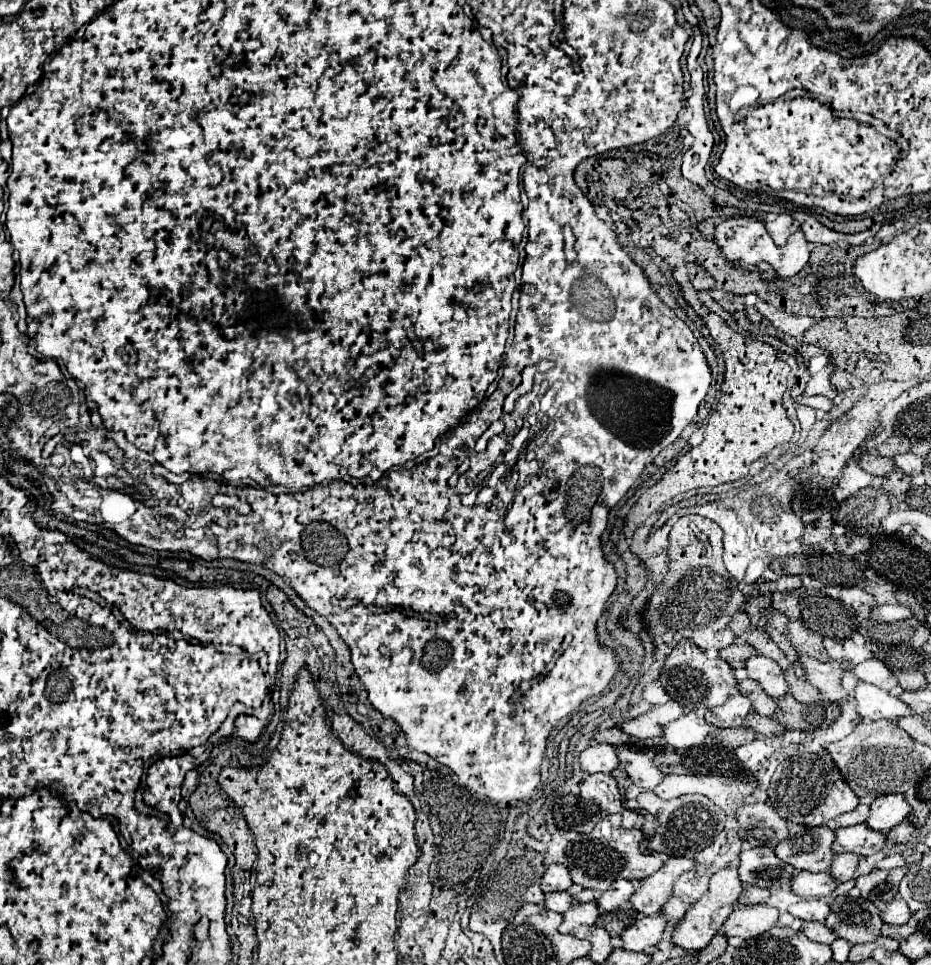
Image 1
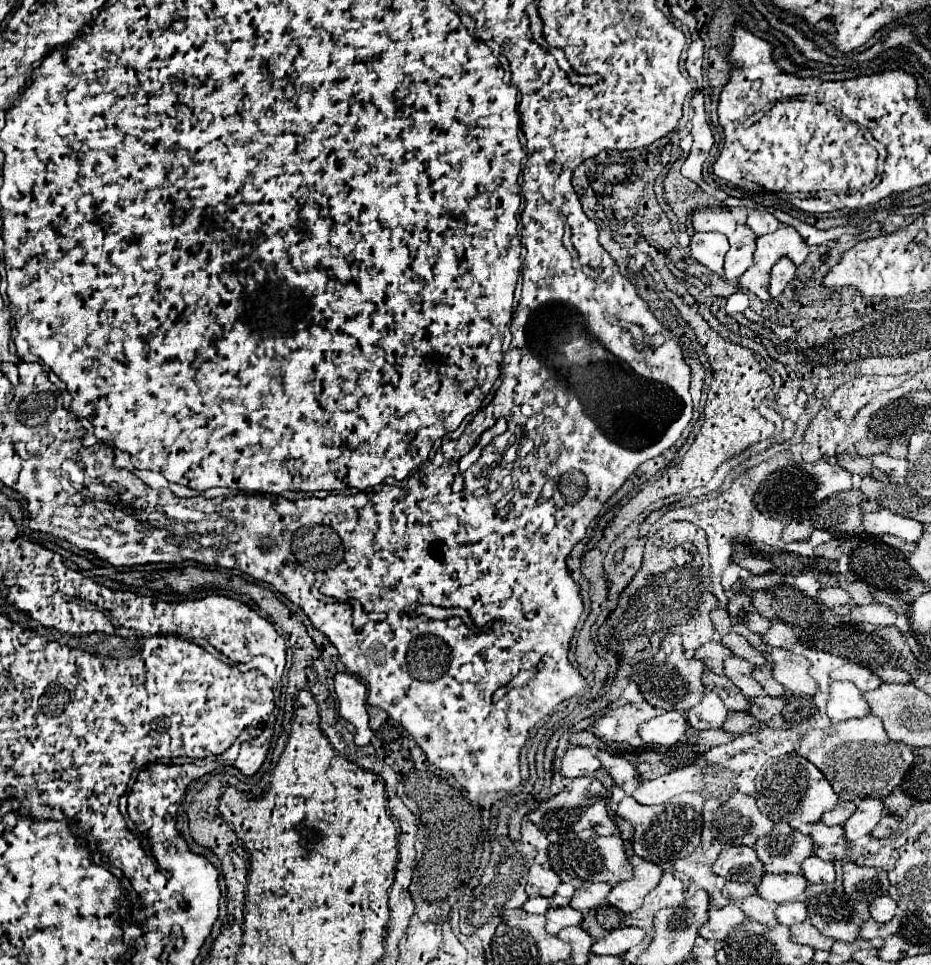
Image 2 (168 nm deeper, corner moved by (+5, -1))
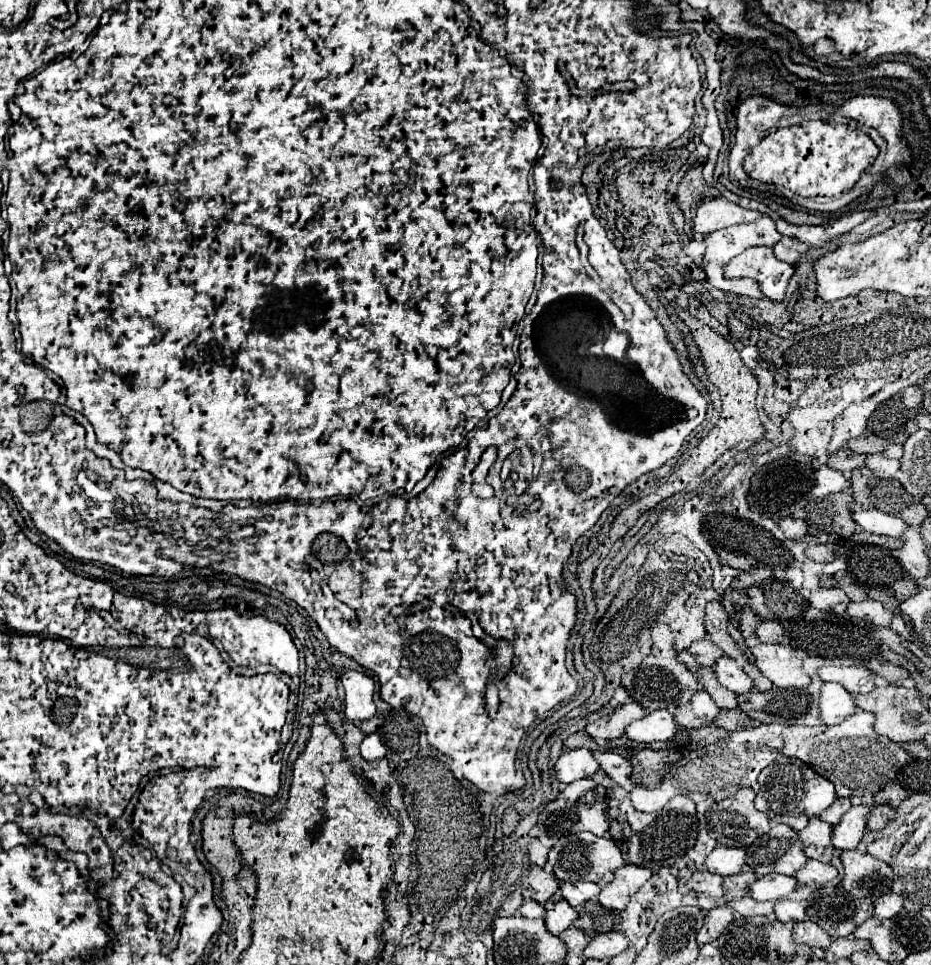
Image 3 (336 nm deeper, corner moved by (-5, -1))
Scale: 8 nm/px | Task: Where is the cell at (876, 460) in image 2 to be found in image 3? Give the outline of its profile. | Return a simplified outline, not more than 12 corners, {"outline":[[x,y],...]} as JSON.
{"outline":[[883,454],[868,455],[866,467],[875,477],[895,477],[901,461]]}

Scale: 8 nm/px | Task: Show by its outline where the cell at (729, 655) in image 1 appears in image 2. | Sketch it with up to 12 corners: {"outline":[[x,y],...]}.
{"outline":[[705,643],[695,651],[709,671],[723,673],[731,651],[723,643]]}

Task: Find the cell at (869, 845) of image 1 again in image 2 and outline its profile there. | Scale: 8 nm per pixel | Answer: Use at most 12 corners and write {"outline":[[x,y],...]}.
{"outline":[[813,823],[815,857],[843,861],[847,857],[841,827]]}

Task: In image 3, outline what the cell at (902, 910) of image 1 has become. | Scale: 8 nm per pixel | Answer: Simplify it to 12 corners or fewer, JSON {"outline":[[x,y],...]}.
{"outline":[[897,893],[875,901],[875,917],[891,919],[903,909]]}

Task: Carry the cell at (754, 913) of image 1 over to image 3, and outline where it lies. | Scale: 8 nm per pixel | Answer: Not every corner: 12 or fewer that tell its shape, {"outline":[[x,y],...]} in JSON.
{"outline":[[715,907],[697,933],[697,943],[715,941],[727,931],[735,911]]}

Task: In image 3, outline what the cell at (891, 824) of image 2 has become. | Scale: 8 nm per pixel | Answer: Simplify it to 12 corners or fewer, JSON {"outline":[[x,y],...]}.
{"outline":[[873,805],[869,819],[871,831],[881,831],[895,811],[887,805]]}

